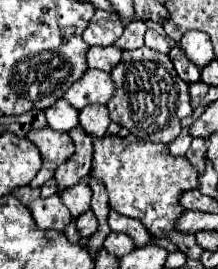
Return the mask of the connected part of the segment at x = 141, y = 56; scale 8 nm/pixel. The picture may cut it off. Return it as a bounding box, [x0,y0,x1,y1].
[107,47,201,143]

